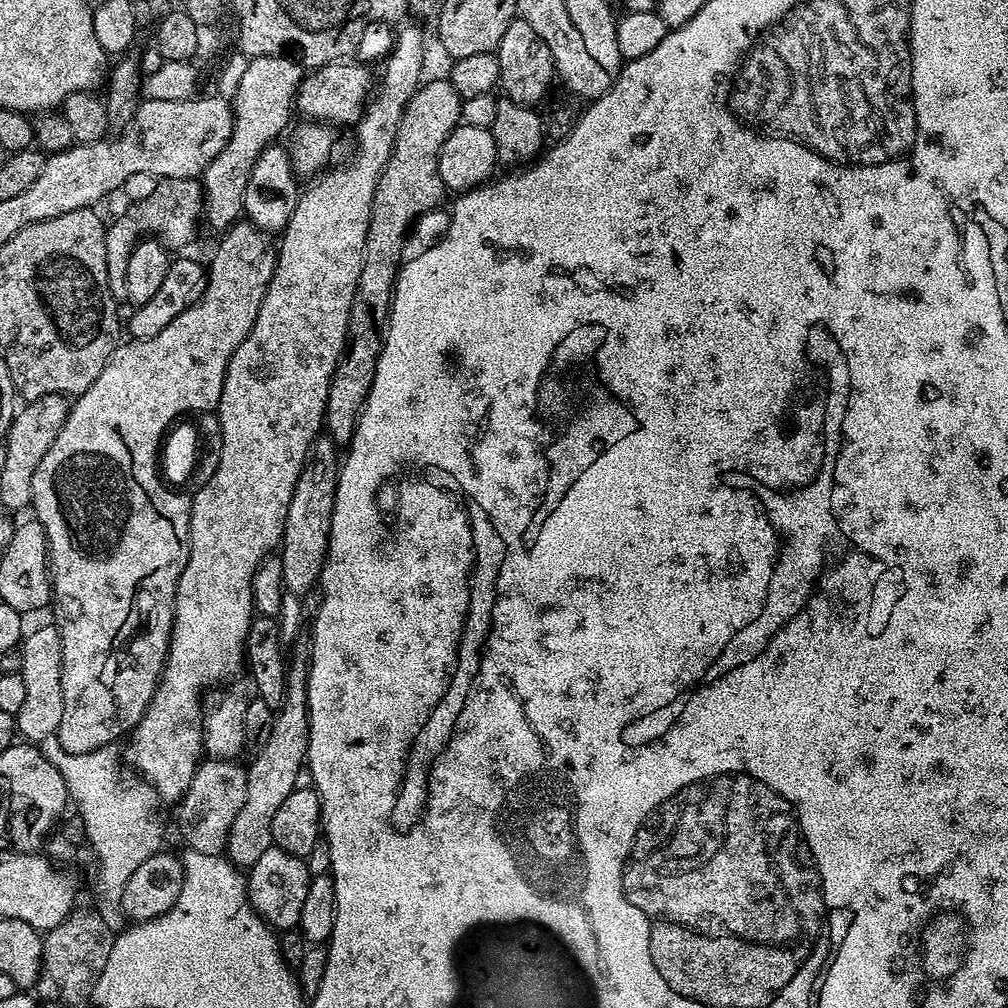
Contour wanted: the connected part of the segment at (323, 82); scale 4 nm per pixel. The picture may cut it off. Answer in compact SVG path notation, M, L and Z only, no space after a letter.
M356 58L336 60L328 65L322 65L321 68L311 69L301 79L296 91L295 111L299 115L301 112L304 115L301 117L308 122L319 122L329 126L356 125L374 88L374 76L368 73L368 69L370 68L367 63L361 63Z

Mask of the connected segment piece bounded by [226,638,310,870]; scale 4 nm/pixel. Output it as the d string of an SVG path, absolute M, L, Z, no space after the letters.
M300 638L295 641L292 656L290 652L290 659L286 664L286 694L284 695L284 701L280 708L275 709L274 712L274 726L270 729L270 739L266 741L265 744L259 745L255 749L256 757L253 758L249 764L246 764L246 771L248 777L246 778L246 798L242 802L242 810L238 810L238 818L234 818L234 826L230 826L230 834L228 835L228 847L226 849L226 855L237 868L241 870L251 869L251 866L254 862L258 862L258 858L262 858L262 854L266 854L266 850L270 847L273 847L272 842L272 831L274 830L274 814L282 806L282 802L286 802L286 798L290 798L290 794L294 791L296 787L296 779L298 774L305 767L307 758L308 758L308 739L310 738L310 722L308 721L308 662L310 659L310 644L307 639Z

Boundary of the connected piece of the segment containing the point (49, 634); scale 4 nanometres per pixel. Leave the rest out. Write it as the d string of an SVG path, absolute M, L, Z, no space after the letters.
M47 622L25 635L19 652L22 654L20 677L26 682L26 698L22 710L14 713L16 731L25 741L39 742L55 736L62 722L62 638L55 623Z

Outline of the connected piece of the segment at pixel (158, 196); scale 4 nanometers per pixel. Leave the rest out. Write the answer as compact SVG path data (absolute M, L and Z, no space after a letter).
M170 178L157 183L154 194L145 200L137 200L129 212L124 212L113 224L107 225L106 238L106 278L112 296L118 302L127 301L126 266L130 254L141 239L151 234L155 239L171 246L173 249L184 248L196 236L196 223L201 223L204 211L204 189L199 179Z

